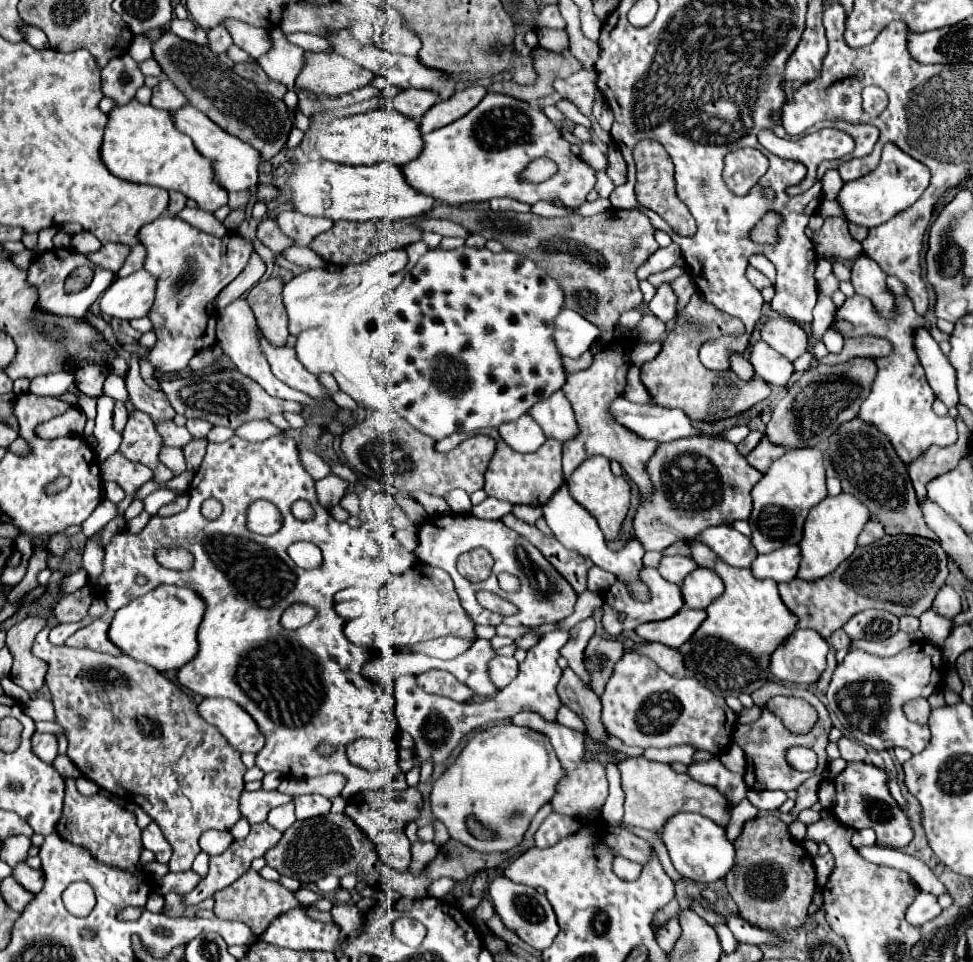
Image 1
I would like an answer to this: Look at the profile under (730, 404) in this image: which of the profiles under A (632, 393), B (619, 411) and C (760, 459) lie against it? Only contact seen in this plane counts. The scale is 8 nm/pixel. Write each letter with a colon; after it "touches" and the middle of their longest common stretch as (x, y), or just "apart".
A: touches (645, 386)
B: touches (676, 408)
C: apart

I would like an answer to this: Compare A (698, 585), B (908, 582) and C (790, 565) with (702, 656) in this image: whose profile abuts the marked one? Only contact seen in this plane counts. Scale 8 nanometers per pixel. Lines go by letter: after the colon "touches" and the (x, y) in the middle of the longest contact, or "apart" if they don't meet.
A: touches (721, 581)
B: touches (786, 606)
C: touches (762, 578)

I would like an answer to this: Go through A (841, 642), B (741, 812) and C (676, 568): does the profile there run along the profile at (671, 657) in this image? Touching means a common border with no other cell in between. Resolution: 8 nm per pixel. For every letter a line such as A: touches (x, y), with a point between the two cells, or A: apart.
A: apart
B: apart
C: apart

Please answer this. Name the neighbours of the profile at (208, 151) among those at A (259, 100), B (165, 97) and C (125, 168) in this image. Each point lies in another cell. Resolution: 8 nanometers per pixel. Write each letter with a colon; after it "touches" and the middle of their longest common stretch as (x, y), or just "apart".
A: touches (225, 130)
B: touches (177, 108)
C: touches (197, 151)

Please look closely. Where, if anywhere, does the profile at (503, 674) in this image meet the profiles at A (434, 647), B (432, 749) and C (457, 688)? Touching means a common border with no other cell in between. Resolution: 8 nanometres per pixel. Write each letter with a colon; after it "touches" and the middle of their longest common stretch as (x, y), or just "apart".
A: apart
B: touches (512, 679)
C: apart

